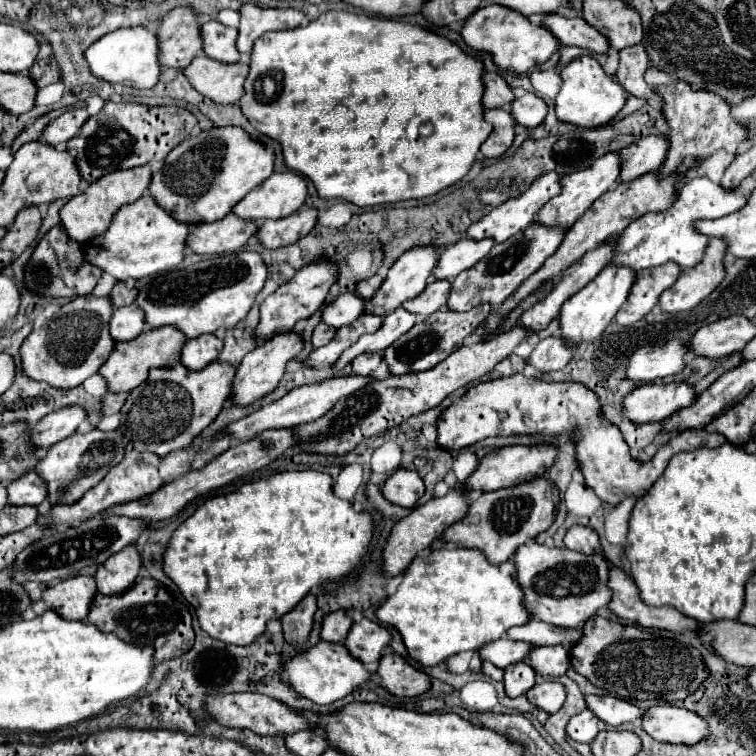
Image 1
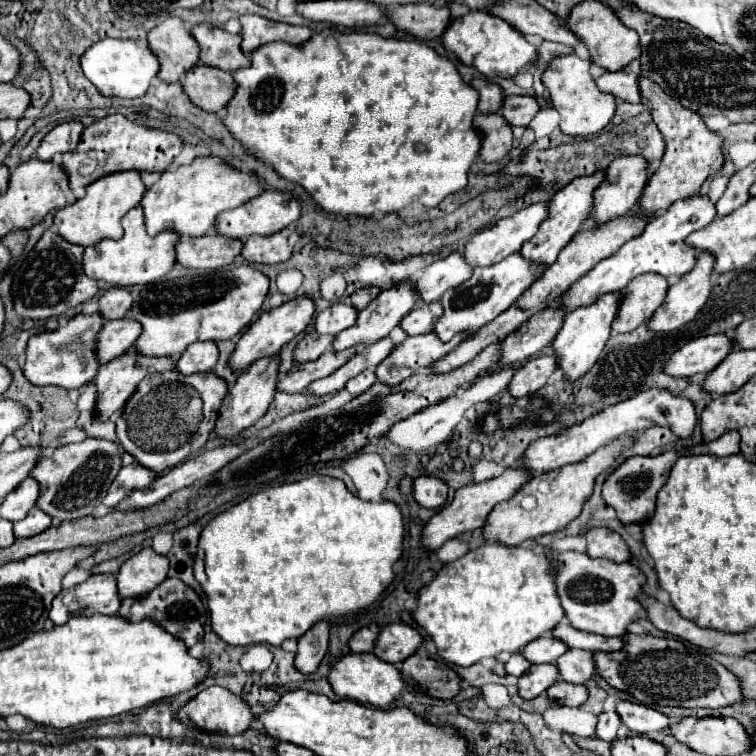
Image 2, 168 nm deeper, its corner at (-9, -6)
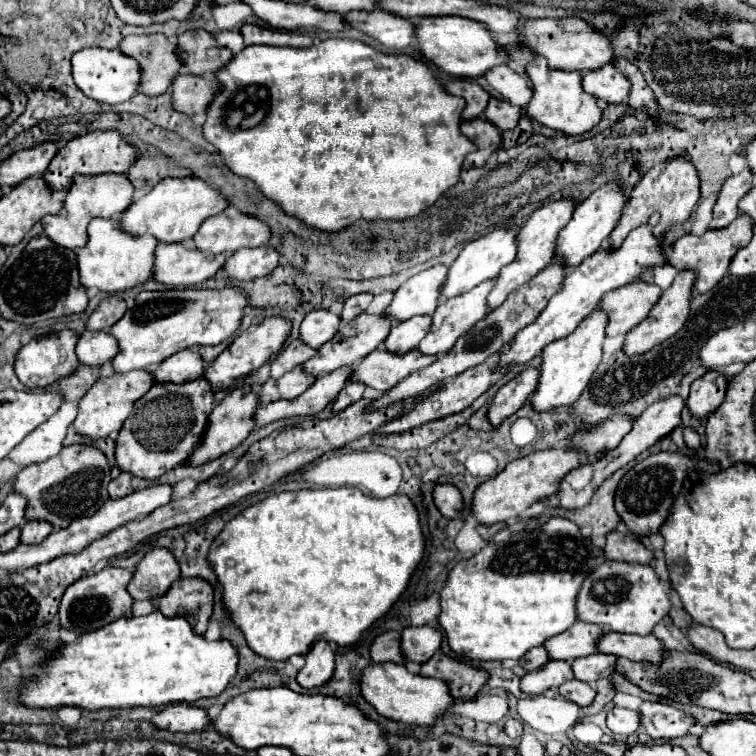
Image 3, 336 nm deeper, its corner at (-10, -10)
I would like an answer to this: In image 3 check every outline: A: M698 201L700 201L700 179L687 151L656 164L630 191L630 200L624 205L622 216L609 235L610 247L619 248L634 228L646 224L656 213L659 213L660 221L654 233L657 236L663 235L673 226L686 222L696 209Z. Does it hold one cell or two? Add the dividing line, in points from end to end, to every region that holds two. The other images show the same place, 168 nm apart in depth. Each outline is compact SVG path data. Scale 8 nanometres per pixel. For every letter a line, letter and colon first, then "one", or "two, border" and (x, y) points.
A: one

